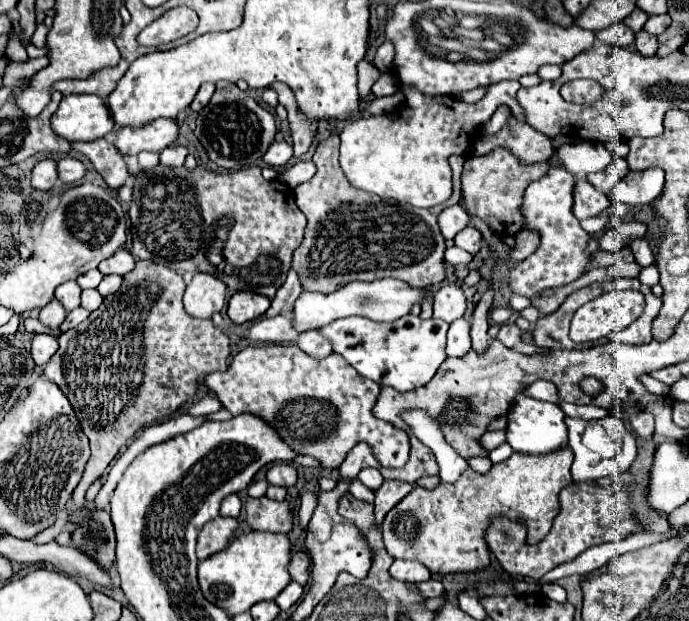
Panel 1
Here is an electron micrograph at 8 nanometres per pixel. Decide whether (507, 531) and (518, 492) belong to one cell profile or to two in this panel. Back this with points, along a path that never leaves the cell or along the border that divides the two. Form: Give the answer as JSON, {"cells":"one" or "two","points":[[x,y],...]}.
{"cells":"two","points":[[489,527],[491,526],[493,518],[496,518],[498,516],[507,517],[510,518],[513,522],[525,524],[525,528],[527,528],[527,536]]}

